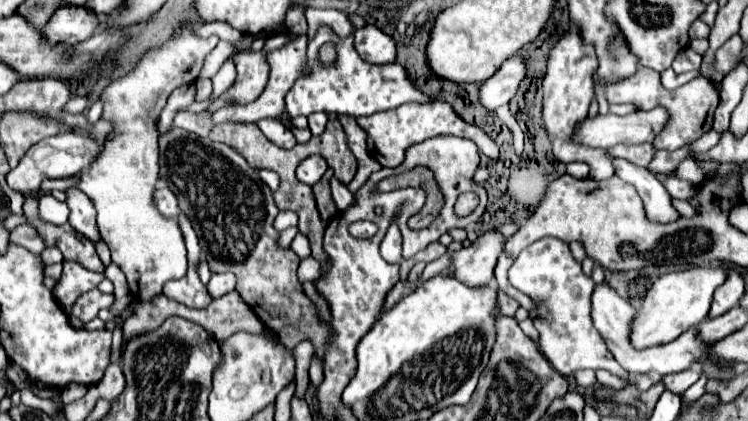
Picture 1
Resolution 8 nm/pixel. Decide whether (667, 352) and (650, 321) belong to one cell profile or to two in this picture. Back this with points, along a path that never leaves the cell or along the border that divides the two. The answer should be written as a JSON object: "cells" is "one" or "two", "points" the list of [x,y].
{"cells":"two","points":[[636,309],[630,339],[633,340],[634,347],[637,348],[669,343],[677,339],[690,327],[697,327]]}

